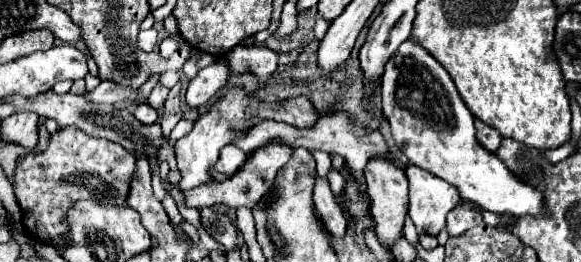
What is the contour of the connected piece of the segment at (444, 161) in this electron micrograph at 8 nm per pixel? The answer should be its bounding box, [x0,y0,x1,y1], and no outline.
[381,39,545,217]

